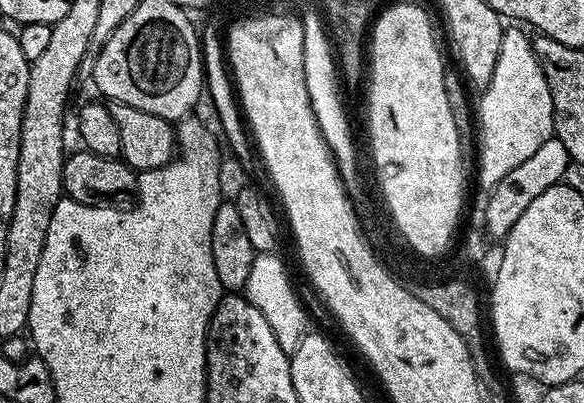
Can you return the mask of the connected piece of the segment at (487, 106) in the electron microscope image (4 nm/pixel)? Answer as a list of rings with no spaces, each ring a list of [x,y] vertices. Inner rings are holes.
[[[519,27],[504,28],[493,79],[489,79],[487,88],[478,94],[477,158],[479,181],[484,187],[505,179],[513,167],[525,163],[525,159],[529,159],[529,155],[533,155],[533,151],[537,151],[537,147],[541,147],[541,143],[549,140],[555,132],[549,83],[545,83],[545,75],[537,63],[537,55],[531,46],[532,38],[526,37],[522,31]]]

